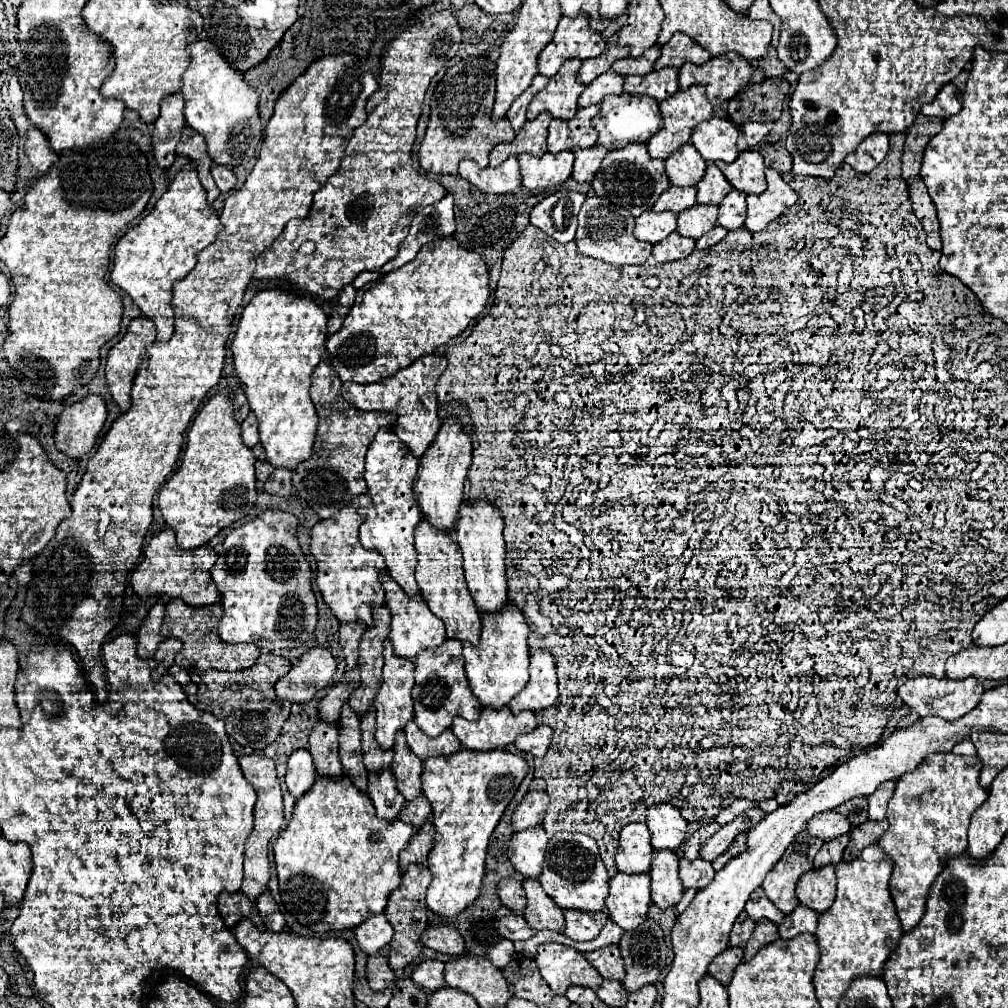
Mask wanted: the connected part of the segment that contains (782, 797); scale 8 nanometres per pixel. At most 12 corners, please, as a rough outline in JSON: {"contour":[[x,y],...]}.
{"contour":[[784,780],[774,798],[778,804],[790,802],[802,792],[800,780]]}

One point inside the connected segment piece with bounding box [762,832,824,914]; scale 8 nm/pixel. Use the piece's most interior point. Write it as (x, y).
(779, 884)

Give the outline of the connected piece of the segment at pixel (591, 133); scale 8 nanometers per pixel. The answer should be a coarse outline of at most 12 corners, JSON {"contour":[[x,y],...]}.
{"contour":[[600,106],[578,108],[572,120],[552,120],[548,152],[592,148],[592,118]]}

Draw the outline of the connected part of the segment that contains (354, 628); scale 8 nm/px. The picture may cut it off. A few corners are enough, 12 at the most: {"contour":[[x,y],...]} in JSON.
{"contour":[[360,622],[340,624],[342,646],[348,670],[358,662],[366,626]]}

